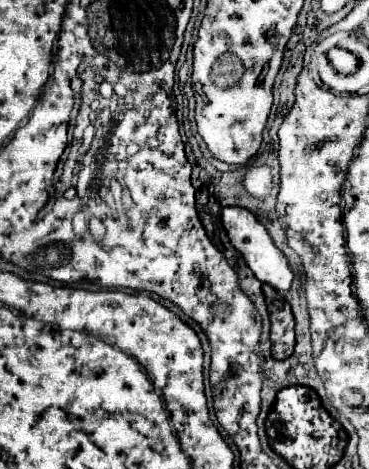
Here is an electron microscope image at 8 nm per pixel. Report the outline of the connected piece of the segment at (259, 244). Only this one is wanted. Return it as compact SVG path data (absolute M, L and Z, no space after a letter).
M224 207L222 209L222 225L224 225L224 229L230 237L230 243L242 253L244 261L252 269L256 279L262 281L262 283L272 285L280 295L284 295L292 285L294 273L290 271L284 253L280 249L276 249L276 245L272 243L272 239L268 235L268 231L264 229L264 225L244 207Z

